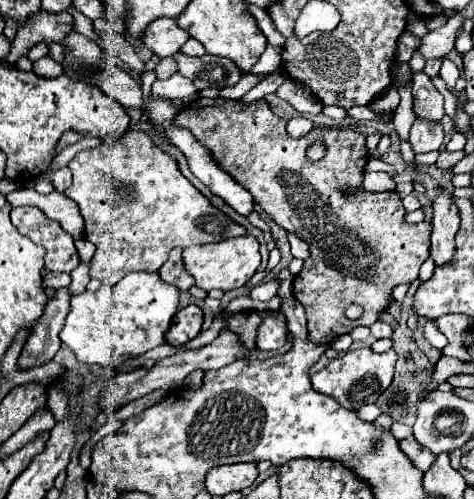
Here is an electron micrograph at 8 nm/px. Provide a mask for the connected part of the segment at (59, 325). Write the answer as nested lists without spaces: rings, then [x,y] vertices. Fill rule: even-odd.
[[[58,288],[54,298],[46,304],[44,316],[34,326],[32,334],[26,340],[26,346],[18,358],[20,368],[40,366],[54,358],[60,348],[60,332],[64,328],[64,320],[70,312],[70,288]]]

